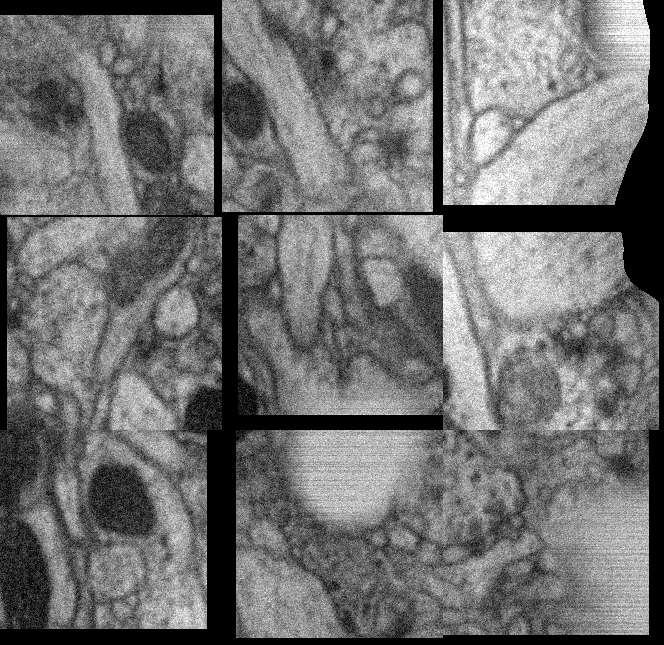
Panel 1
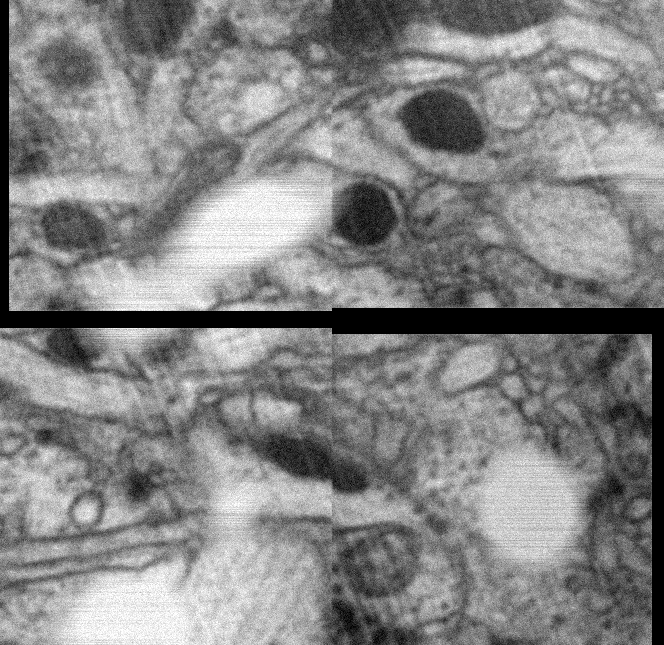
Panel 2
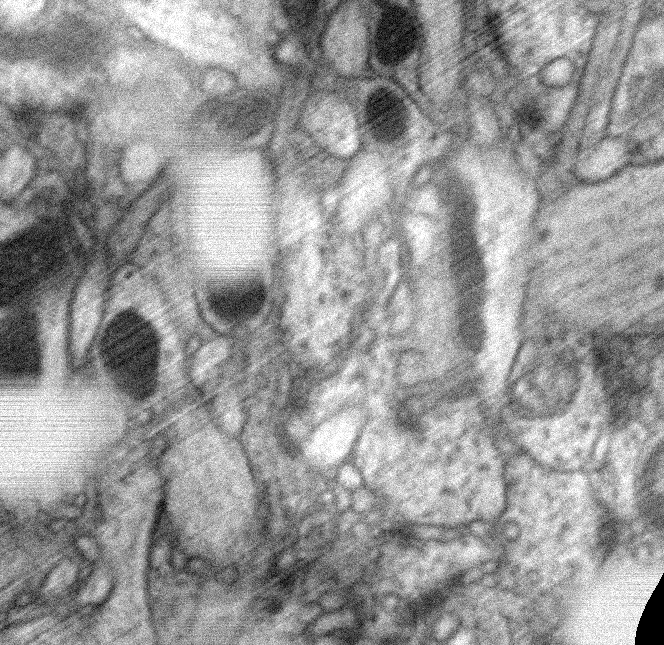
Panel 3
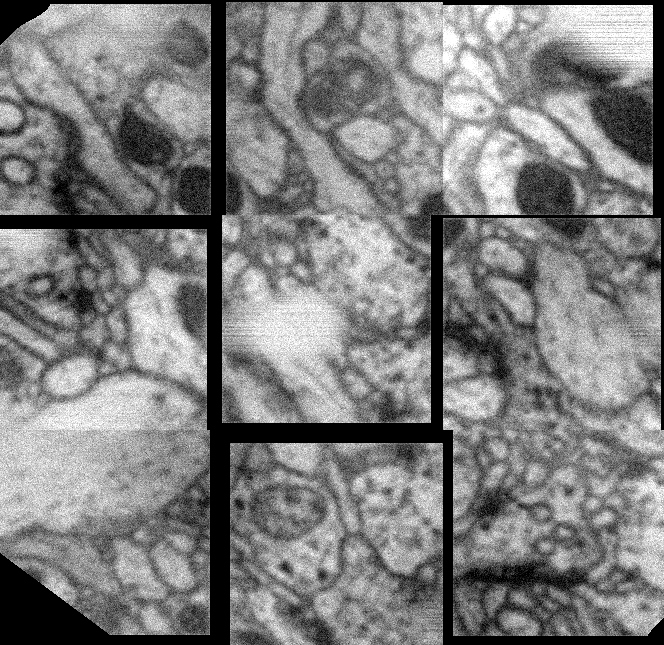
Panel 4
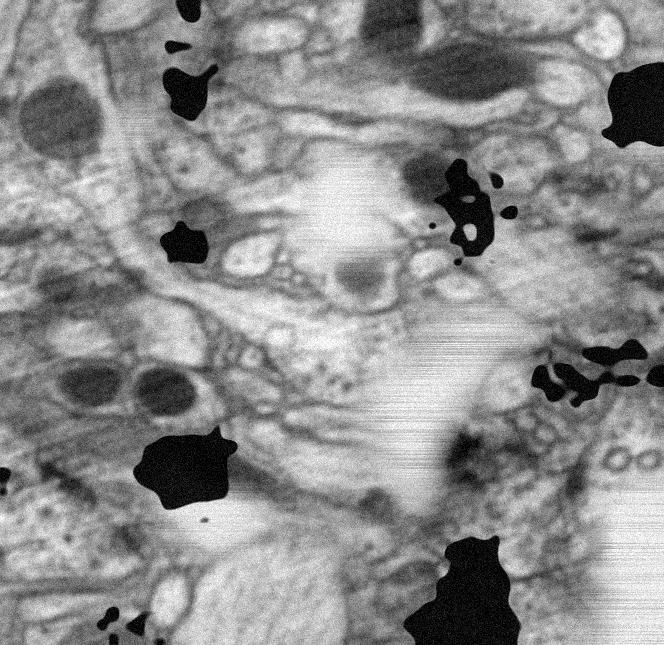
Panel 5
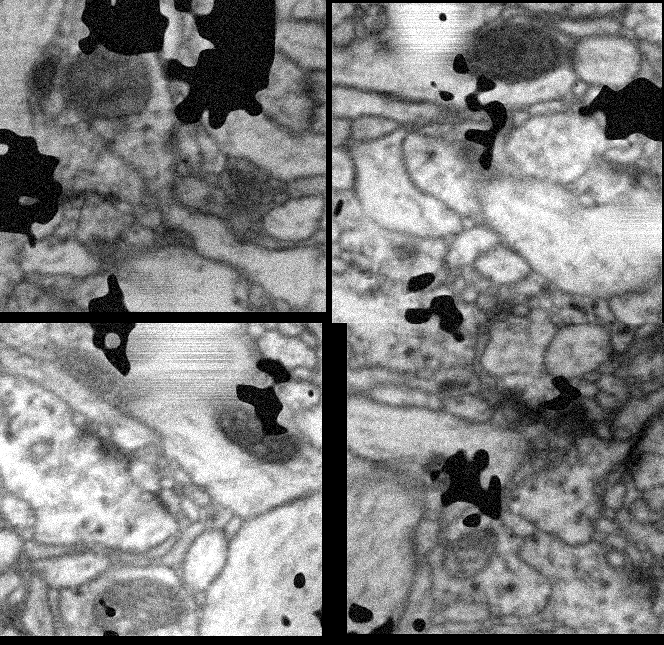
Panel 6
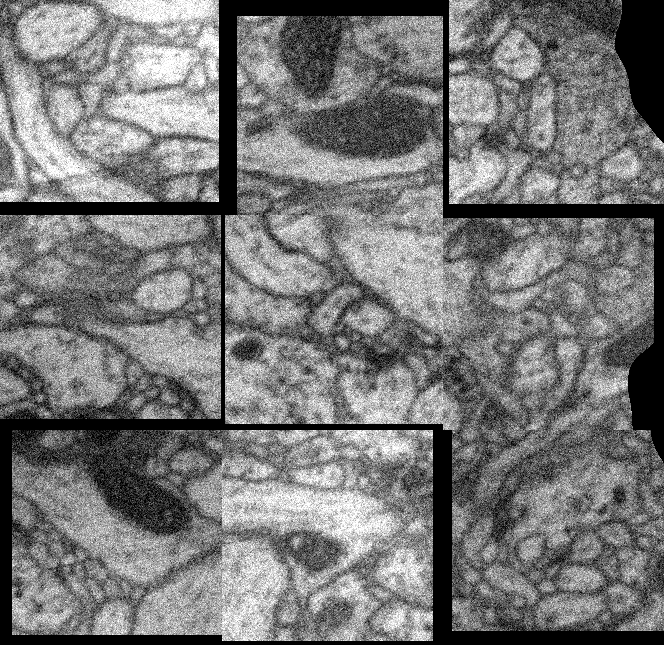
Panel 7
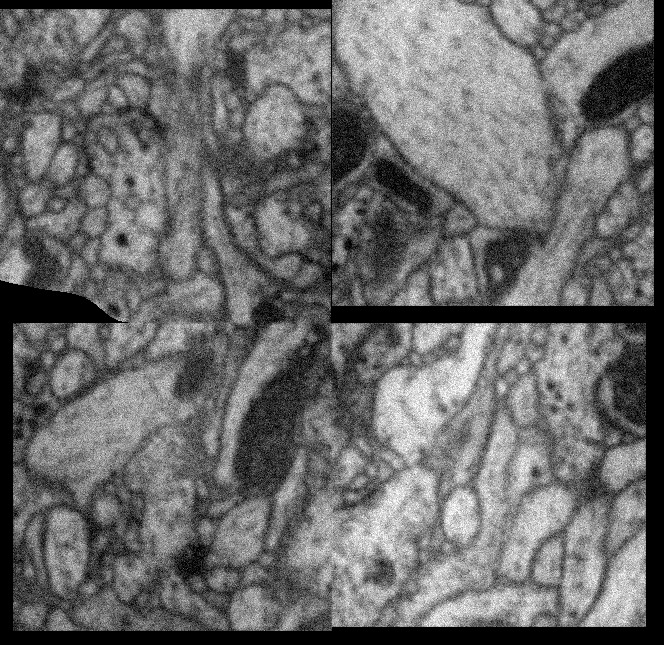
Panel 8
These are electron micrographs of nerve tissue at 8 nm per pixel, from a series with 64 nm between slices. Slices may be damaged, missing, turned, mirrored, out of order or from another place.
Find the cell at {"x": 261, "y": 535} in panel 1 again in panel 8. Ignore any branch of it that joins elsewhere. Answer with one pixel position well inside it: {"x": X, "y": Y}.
{"x": 72, "y": 373}

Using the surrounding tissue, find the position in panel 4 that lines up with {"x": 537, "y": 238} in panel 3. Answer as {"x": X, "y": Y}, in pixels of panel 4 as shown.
{"x": 167, "y": 396}

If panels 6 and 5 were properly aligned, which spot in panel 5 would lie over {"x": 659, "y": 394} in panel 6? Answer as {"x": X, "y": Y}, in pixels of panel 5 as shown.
{"x": 596, "y": 426}

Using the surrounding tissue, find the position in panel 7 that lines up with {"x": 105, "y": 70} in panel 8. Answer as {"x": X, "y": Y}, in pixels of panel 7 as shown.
{"x": 467, "y": 575}

